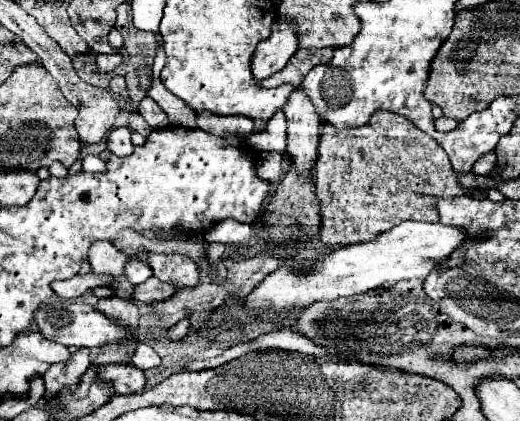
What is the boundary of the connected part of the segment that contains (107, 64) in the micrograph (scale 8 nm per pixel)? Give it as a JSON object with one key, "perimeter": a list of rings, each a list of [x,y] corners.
{"perimeter":[[[114,52],[114,54],[96,54],[96,66],[102,68],[104,72],[112,72],[120,64],[122,64],[122,54],[120,52]]]}

